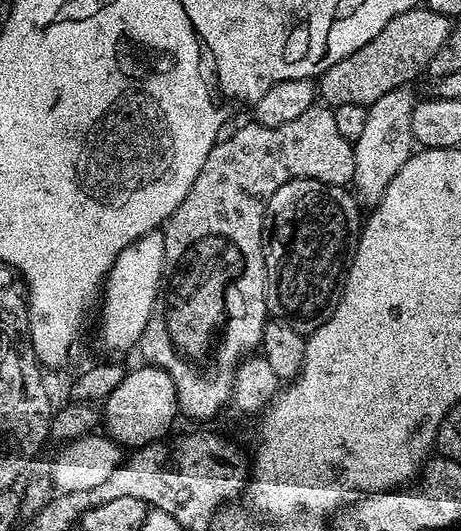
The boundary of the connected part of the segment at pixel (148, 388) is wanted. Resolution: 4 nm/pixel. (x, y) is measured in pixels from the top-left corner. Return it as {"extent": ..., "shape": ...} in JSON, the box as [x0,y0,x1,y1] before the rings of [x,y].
{"extent":[103,365,178,449],"shape":[[[141,365],[130,370],[103,400],[103,427],[114,443],[125,449],[140,449],[166,438],[173,427],[173,418],[178,418],[175,406],[177,386],[163,367]]]}

